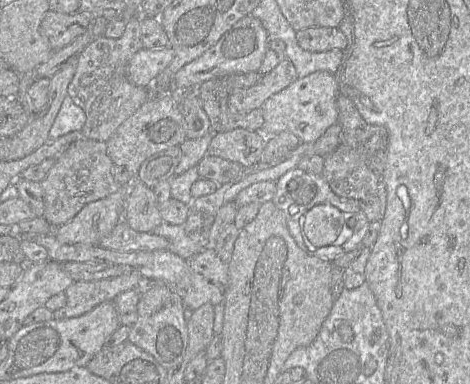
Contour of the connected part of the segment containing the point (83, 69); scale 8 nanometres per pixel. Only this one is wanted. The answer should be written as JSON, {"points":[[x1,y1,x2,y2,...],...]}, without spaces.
{"points":[[141,17,126,20,125,29,119,38,97,37,77,56,77,68,67,93,86,115,81,137,107,142,116,129,129,118,145,101,145,87,132,84,126,77,126,67,132,56,143,48,141,42]]}

